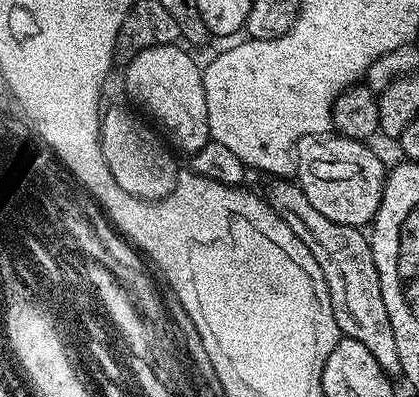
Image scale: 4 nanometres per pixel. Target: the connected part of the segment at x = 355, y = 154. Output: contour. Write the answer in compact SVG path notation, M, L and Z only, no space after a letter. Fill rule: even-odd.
M338 135L301 137L295 143L295 174L297 184L314 208L334 223L367 227L374 222L383 198L383 184L387 182L388 170L383 161L370 149L370 144L354 141Z

